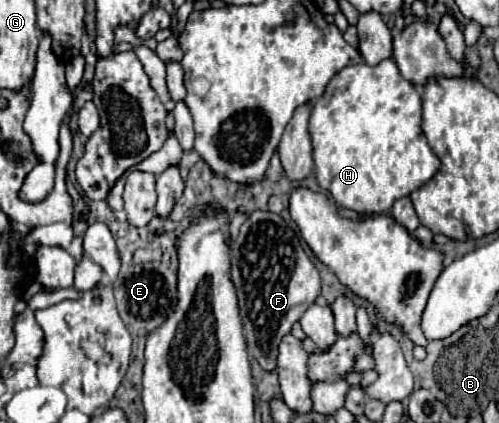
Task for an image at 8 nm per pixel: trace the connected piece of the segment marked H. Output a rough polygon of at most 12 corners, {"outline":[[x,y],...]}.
{"outline":[[392,59],[340,69],[310,115],[336,205],[388,213],[440,169]]}

